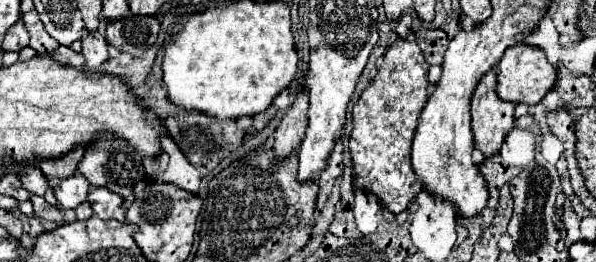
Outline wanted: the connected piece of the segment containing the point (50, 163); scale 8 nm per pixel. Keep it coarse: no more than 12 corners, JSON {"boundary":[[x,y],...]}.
{"boundary":[[84,147],[56,159],[42,159],[38,167],[48,179],[76,173]]}

